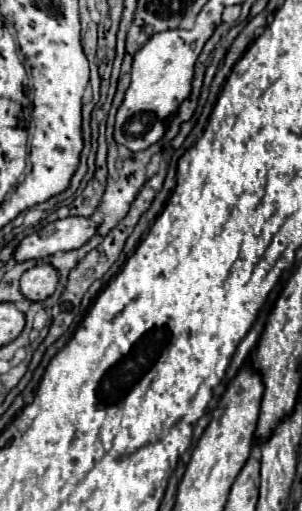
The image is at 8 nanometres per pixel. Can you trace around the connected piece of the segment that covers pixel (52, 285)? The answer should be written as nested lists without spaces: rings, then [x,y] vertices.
[[[49,264],[33,266],[21,276],[21,292],[25,294],[25,298],[33,302],[49,298],[55,292],[57,284],[59,284],[59,272]]]

